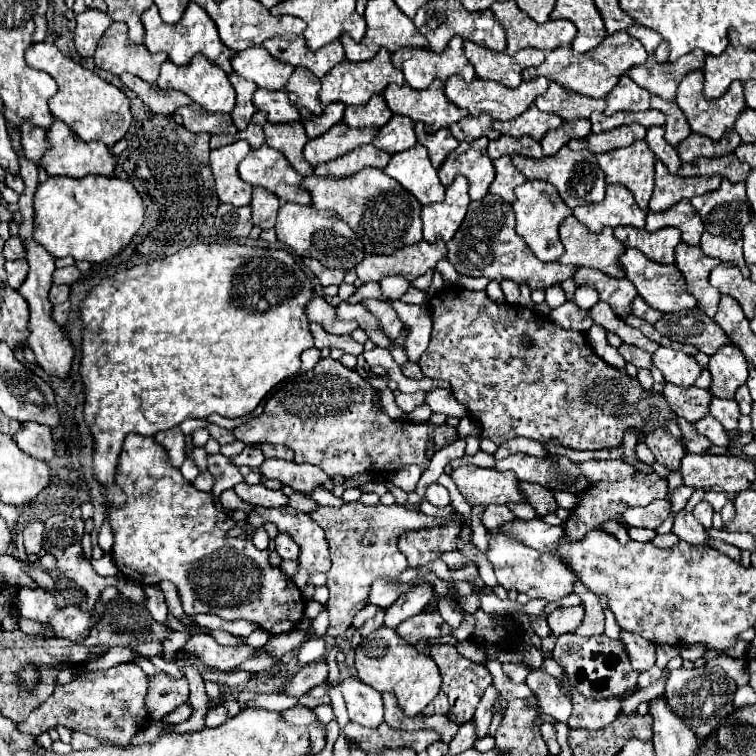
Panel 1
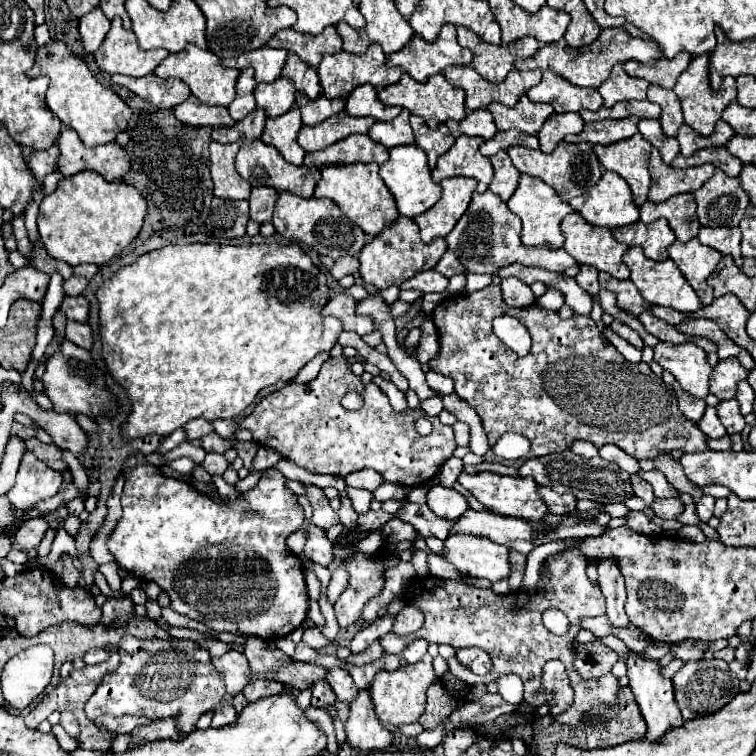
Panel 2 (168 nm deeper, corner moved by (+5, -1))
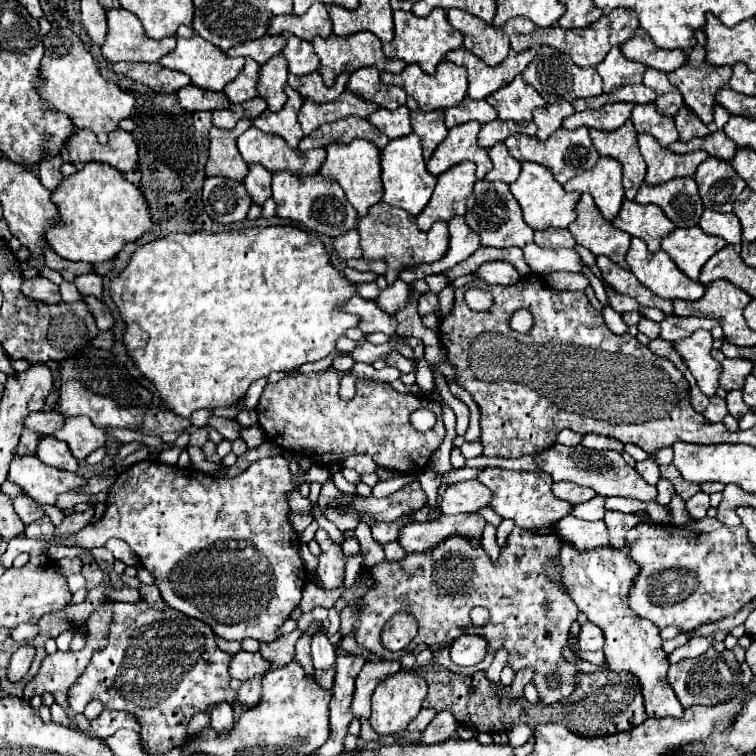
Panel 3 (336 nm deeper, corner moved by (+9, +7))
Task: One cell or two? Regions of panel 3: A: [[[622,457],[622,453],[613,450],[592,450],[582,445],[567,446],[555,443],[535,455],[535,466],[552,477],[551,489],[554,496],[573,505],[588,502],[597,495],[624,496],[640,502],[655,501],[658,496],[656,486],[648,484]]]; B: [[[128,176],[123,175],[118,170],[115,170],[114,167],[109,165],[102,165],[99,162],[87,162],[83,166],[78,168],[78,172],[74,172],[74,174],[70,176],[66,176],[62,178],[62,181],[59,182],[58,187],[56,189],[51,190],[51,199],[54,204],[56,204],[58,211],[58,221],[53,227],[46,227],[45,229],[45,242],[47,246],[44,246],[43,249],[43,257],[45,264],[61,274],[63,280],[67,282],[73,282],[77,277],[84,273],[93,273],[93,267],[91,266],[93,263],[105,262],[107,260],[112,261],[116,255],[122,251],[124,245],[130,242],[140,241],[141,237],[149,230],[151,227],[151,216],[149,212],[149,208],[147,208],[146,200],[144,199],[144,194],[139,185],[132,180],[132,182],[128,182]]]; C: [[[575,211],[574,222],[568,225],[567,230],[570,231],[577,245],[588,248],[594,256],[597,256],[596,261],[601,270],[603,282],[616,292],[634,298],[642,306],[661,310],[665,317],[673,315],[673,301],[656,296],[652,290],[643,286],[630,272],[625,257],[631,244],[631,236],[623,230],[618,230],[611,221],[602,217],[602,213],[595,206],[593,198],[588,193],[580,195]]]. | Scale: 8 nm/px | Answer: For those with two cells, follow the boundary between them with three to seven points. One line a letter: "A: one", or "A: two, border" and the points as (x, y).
A: two, border (553, 482), (561, 480), (571, 481), (578, 485), (590, 487), (597, 494)
B: two, border (47, 245), (66, 259), (86, 261), (91, 264)
C: two, border (597, 257), (605, 255), (620, 266), (628, 269)

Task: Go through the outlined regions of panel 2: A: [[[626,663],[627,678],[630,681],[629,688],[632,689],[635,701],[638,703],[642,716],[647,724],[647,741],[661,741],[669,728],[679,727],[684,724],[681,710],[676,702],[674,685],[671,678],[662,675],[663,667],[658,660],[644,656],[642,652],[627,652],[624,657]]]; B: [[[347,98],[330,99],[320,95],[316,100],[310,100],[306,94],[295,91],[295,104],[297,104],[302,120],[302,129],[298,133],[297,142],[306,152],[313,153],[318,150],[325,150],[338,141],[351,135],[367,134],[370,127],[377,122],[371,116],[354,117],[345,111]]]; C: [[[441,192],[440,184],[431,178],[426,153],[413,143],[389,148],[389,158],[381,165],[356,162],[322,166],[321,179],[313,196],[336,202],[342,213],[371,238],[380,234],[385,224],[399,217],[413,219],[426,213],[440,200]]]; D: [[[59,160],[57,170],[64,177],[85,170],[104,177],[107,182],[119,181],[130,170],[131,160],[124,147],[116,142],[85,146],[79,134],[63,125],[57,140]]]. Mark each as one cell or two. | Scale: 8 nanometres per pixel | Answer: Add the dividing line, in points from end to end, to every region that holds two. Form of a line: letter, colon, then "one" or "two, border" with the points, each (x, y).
A: one
B: two, border (344, 110), (342, 109), (314, 125), (303, 125)
C: two, border (379, 165), (379, 176), (390, 192), (395, 207), (401, 216)
D: one

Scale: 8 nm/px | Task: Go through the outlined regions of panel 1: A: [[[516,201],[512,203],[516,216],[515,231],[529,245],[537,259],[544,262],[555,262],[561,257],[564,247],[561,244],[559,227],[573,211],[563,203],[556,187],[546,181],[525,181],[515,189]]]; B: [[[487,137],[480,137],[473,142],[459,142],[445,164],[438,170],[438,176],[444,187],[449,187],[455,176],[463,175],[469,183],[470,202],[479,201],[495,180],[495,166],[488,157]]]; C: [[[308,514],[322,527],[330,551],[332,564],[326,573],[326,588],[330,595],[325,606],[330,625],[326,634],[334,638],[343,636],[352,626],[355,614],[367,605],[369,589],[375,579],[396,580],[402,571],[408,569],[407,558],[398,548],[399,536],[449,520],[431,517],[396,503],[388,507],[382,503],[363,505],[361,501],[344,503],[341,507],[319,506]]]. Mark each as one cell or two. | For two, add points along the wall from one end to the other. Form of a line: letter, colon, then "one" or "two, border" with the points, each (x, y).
A: one
B: one
C: one

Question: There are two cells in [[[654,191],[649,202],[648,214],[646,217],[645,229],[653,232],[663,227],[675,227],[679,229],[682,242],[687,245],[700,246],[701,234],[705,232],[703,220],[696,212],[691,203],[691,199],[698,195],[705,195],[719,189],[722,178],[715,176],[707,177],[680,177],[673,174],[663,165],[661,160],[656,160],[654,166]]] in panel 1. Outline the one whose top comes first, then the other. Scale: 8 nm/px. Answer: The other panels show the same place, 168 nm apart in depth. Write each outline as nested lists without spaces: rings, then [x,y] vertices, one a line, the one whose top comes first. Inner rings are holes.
[[[656,160],[654,166],[654,191],[649,202],[648,210],[653,212],[665,211],[683,199],[692,199],[698,195],[705,195],[719,189],[722,178],[707,177],[680,177],[673,174]]]
[[[683,199],[665,211],[648,210],[645,229],[653,232],[663,227],[679,229],[682,242],[692,246],[700,246],[701,234],[706,230],[690,199]]]

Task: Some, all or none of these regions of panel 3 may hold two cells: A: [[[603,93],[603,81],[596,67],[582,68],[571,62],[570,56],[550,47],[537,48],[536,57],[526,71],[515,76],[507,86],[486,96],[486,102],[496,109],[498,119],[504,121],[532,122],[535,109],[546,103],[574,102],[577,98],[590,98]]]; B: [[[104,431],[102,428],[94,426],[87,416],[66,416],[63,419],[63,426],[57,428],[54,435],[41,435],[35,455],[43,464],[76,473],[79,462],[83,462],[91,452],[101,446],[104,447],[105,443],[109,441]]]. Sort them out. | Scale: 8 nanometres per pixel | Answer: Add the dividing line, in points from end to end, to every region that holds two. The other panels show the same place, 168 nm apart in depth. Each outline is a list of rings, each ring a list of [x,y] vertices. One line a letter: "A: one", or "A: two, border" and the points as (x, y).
A: two, border (521, 74), (521, 77), (547, 102)
B: two, border (52, 436), (63, 441), (69, 451), (79, 461)

